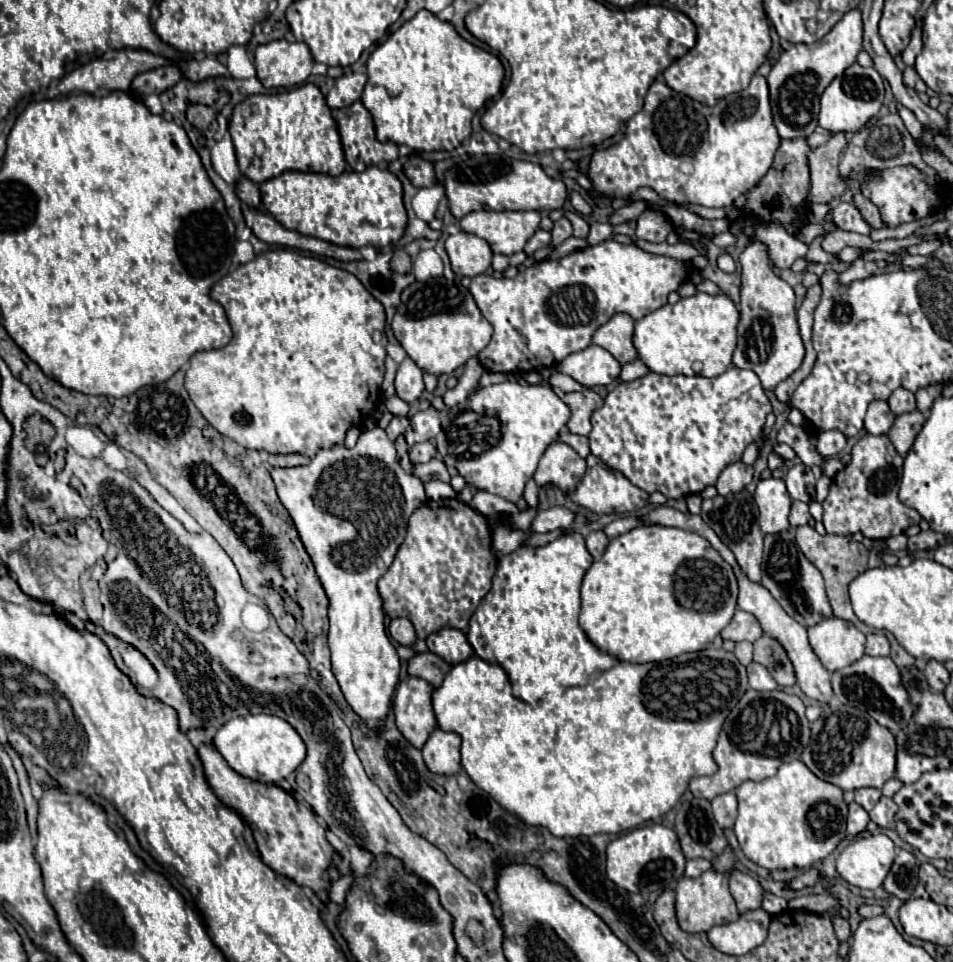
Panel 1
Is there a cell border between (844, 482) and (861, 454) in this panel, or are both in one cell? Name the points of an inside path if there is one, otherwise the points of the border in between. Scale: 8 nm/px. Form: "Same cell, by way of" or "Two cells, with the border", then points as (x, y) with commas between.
Same cell, by way of (851, 469)

